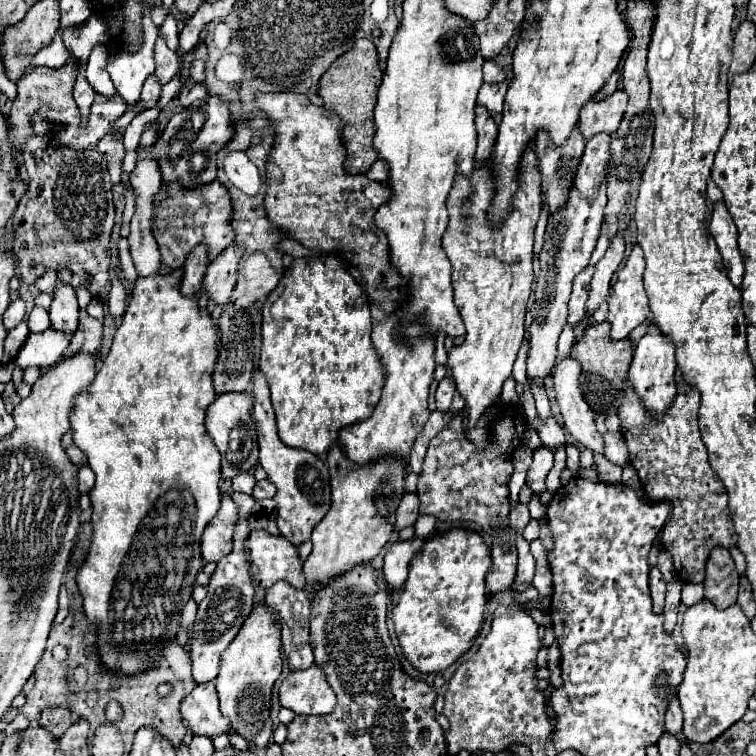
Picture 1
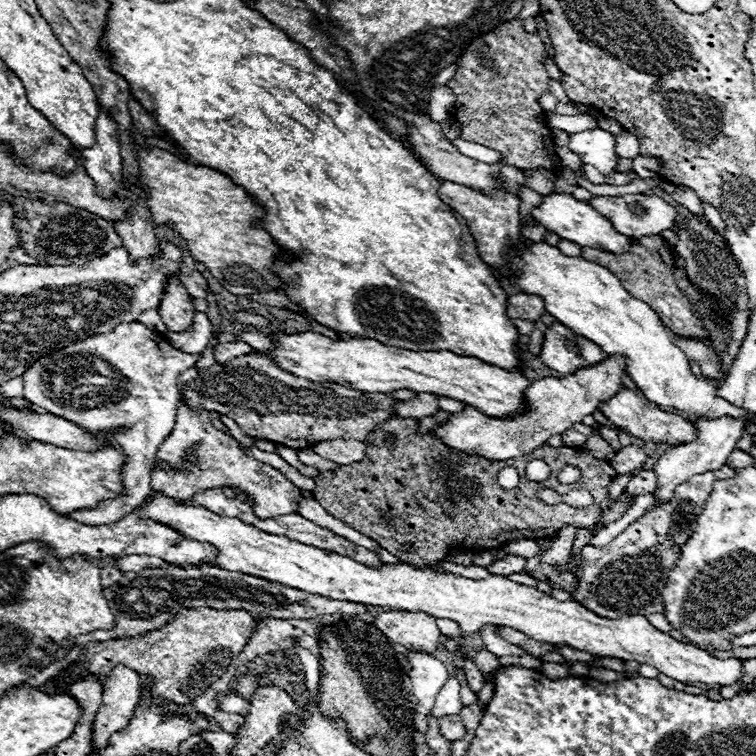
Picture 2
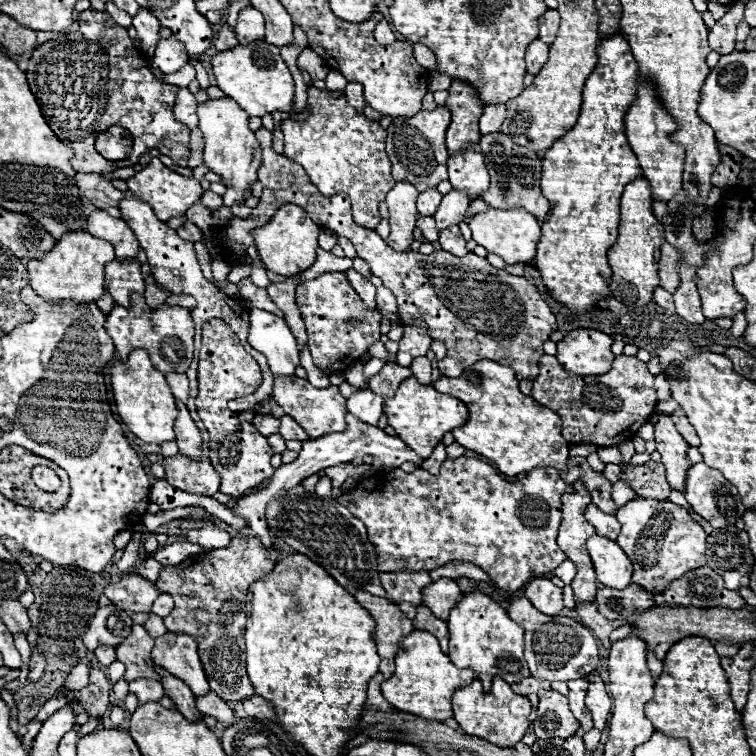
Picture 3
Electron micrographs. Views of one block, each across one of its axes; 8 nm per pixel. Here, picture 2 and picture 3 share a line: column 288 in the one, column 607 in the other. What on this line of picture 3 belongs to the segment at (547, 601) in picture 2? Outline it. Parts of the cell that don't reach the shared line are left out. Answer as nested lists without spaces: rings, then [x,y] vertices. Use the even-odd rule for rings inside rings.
[[[598,534],[588,538],[586,546],[588,546],[588,552],[592,556],[598,582],[608,586],[608,588],[624,590],[630,584],[632,562],[622,552],[622,548],[614,540],[608,540],[608,538],[598,536]]]

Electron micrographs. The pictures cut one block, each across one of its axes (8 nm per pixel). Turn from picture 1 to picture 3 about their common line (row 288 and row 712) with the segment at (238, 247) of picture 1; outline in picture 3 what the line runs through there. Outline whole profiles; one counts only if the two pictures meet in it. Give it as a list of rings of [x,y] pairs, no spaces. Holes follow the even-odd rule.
[[[214,692],[204,694],[204,696],[196,696],[196,706],[198,706],[198,710],[200,710],[202,714],[214,716],[218,722],[226,722],[228,726],[236,722],[234,712],[232,712],[232,710],[228,708],[228,704],[226,704],[222,698],[218,698]]]

